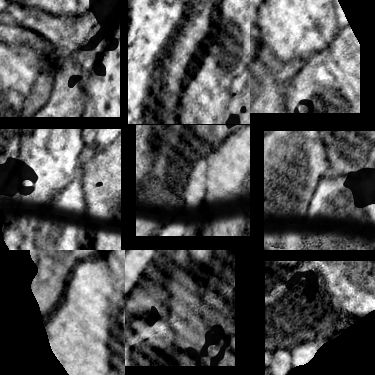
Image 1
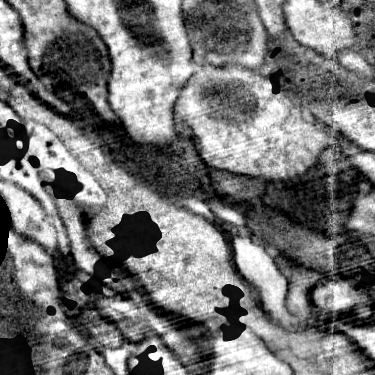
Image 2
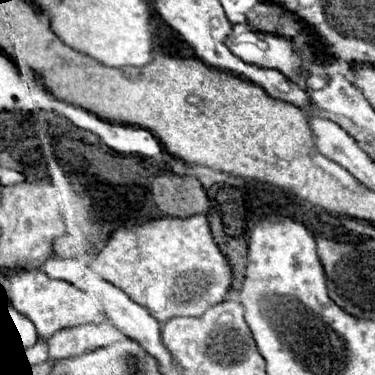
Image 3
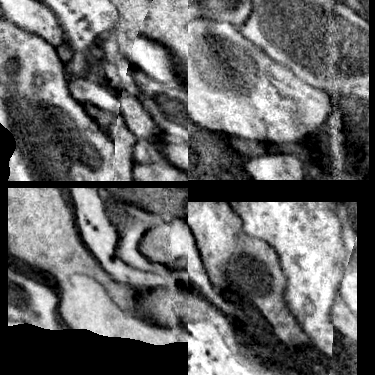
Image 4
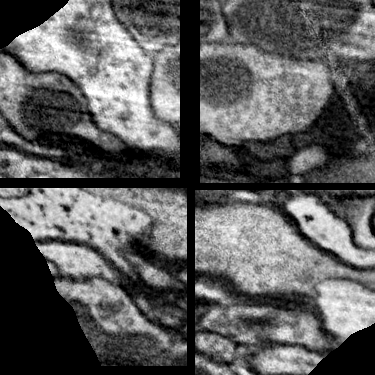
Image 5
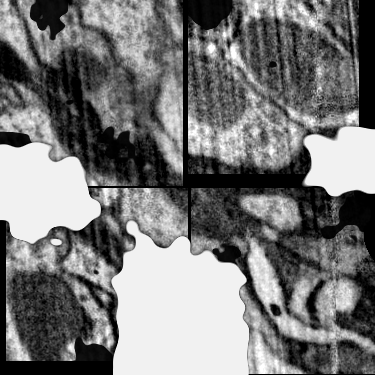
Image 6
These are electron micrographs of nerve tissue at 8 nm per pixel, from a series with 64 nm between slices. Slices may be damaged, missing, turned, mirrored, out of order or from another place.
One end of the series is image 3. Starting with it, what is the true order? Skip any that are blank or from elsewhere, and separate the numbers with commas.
3, 2, 5, 4, 6, 1

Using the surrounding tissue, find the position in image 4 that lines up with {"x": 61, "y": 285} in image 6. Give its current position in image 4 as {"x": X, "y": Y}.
{"x": 66, "y": 113}

